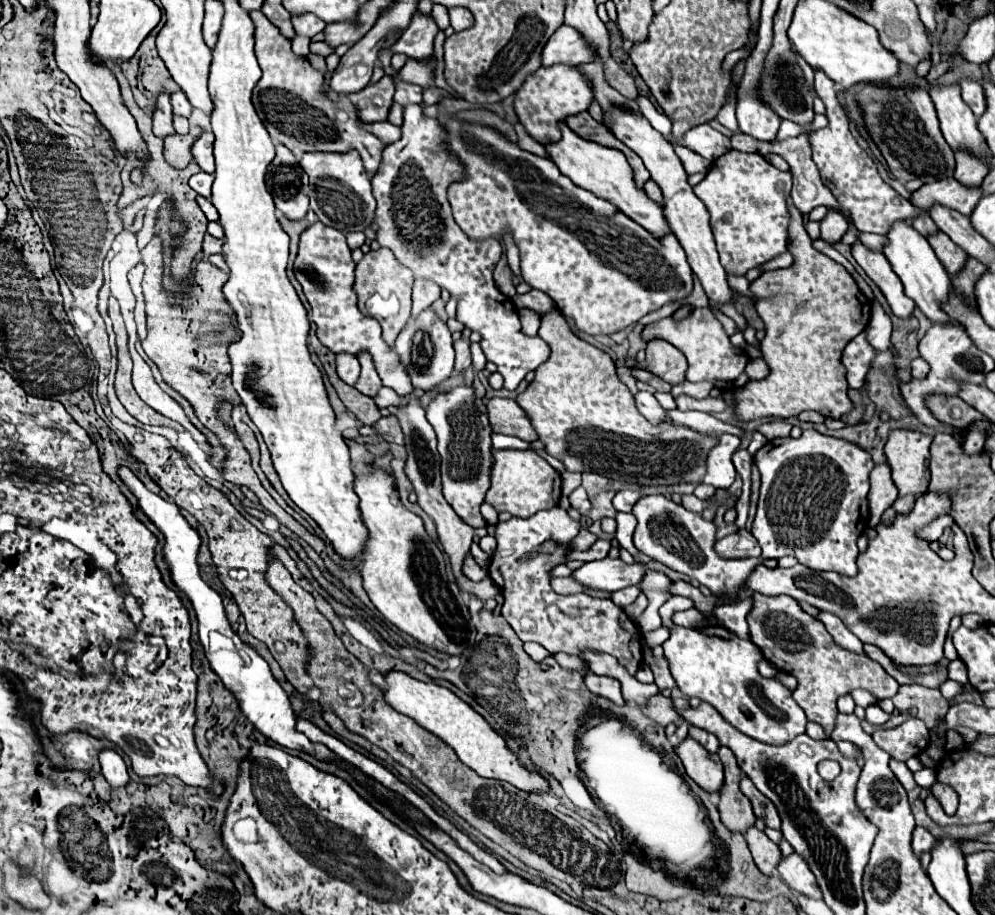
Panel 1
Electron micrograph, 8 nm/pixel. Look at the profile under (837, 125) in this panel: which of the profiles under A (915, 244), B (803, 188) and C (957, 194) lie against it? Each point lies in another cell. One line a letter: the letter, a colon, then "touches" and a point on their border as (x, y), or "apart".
A: touches (895, 222)
B: touches (823, 182)
C: touches (916, 206)

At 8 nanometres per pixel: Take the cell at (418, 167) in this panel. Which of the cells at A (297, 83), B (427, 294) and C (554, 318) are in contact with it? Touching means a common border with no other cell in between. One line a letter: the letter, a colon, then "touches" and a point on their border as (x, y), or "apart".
A: touches (380, 161)
B: touches (430, 280)
C: touches (549, 351)

